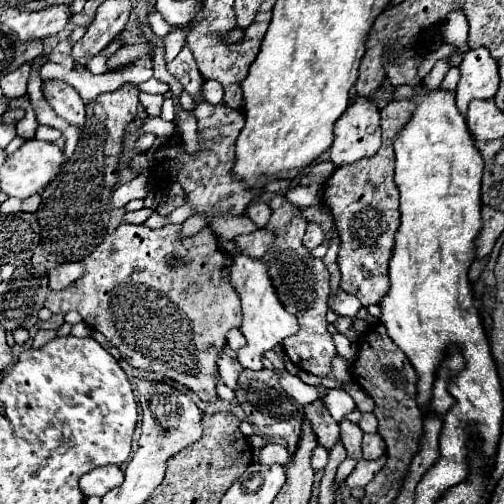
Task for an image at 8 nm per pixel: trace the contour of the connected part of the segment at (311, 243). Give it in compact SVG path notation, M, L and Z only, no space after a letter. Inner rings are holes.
M309 224L307 226L307 232L305 232L305 236L303 236L303 244L311 250L311 248L317 248L317 246L321 246L321 242L323 242L323 230L321 230L321 226L317 226L317 224Z

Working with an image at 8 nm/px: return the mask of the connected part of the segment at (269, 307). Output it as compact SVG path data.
M245 254L235 256L233 266L231 266L231 284L237 290L239 298L241 298L241 306L243 306L243 324L241 324L241 332L247 340L247 344L243 348L237 350L239 354L239 362L243 368L249 370L263 370L263 356L265 352L273 350L275 346L279 346L285 338L297 334L299 324L295 320L295 316L291 316L283 304L279 302L273 284L269 280L267 274L267 264L259 258L249 258Z

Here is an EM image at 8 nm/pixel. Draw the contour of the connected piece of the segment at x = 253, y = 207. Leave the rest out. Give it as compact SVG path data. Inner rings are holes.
M253 202L247 206L247 212L243 212L247 218L251 218L259 228L263 228L269 222L271 208L265 202Z

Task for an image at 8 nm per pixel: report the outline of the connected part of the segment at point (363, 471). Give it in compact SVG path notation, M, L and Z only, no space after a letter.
M383 454L381 458L377 458L377 460L359 460L357 468L349 474L349 478L345 480L345 484L347 484L349 488L365 486L365 484L373 478L373 474L375 474L379 468L383 468L385 460L387 460L387 458L385 458L385 454Z

